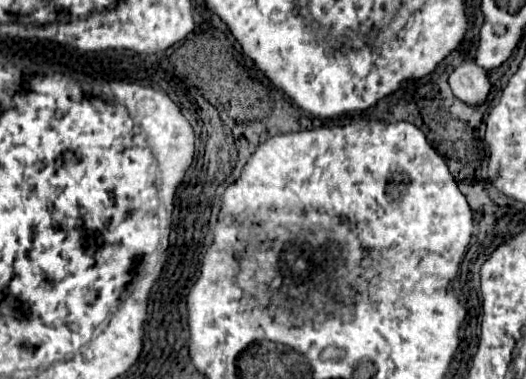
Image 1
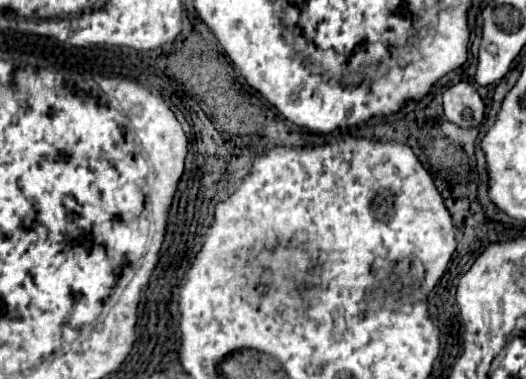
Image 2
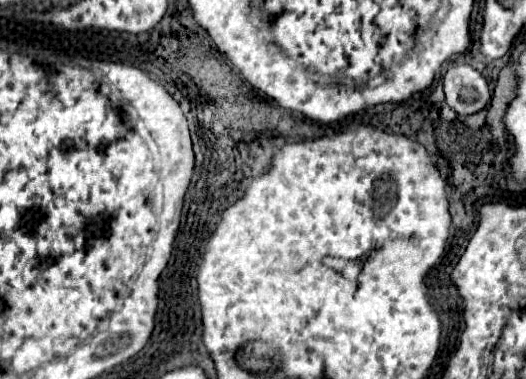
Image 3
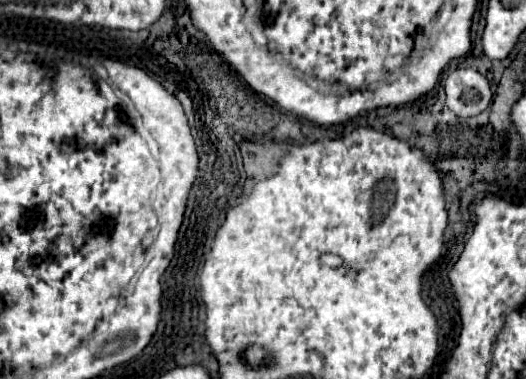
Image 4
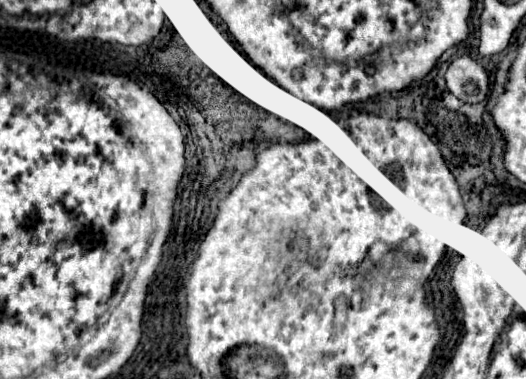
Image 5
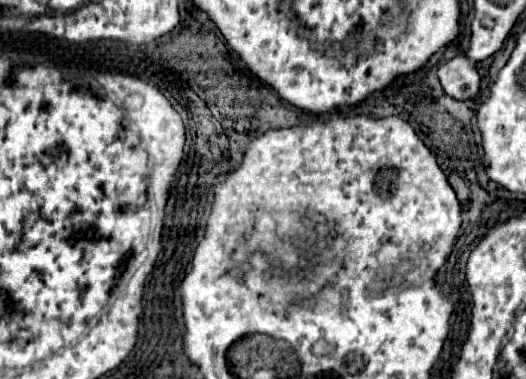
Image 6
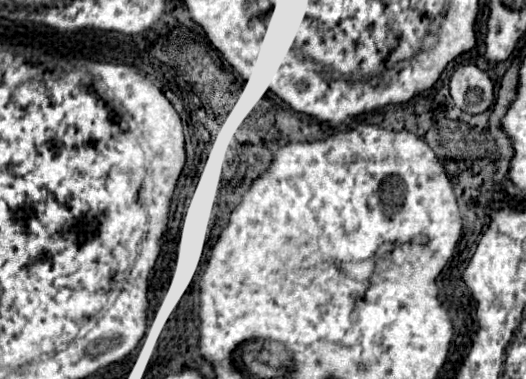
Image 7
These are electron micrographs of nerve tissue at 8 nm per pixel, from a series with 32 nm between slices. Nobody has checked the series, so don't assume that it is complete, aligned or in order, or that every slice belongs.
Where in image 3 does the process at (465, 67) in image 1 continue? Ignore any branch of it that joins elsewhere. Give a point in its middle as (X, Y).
(467, 92)

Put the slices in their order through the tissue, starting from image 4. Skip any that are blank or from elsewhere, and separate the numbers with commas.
4, 3, 7, 5, 2, 6, 1

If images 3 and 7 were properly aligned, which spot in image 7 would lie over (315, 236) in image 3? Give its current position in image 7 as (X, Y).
(323, 238)

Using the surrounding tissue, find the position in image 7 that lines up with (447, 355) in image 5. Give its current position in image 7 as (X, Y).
(464, 350)

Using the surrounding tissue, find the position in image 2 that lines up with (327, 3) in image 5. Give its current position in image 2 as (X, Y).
(327, 27)

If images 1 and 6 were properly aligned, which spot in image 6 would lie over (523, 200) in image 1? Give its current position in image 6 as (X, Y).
(512, 191)

